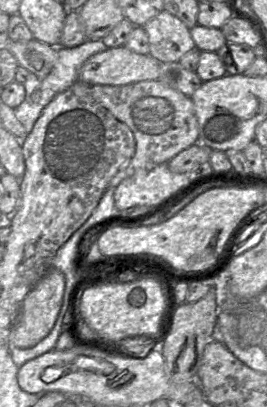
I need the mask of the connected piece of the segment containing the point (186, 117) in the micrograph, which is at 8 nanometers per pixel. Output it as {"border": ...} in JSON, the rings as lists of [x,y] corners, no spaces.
{"border":[[[144,80],[126,85],[94,84],[93,97],[108,108],[133,132],[136,150],[133,157],[112,177],[109,187],[117,187],[138,170],[151,170],[168,163],[181,151],[198,142],[199,130],[191,97],[159,80]]]}

